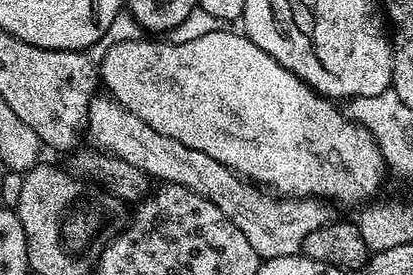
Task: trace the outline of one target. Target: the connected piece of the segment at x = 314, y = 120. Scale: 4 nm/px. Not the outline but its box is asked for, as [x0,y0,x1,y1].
[97,27,385,206]

